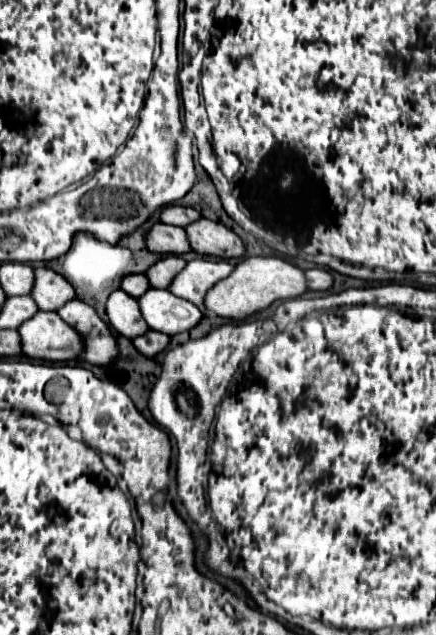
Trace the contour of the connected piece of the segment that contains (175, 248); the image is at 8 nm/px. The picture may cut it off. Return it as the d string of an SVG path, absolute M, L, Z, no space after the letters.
M153 224L145 236L145 246L159 254L183 254L189 252L189 242L185 242L185 230L169 224Z

